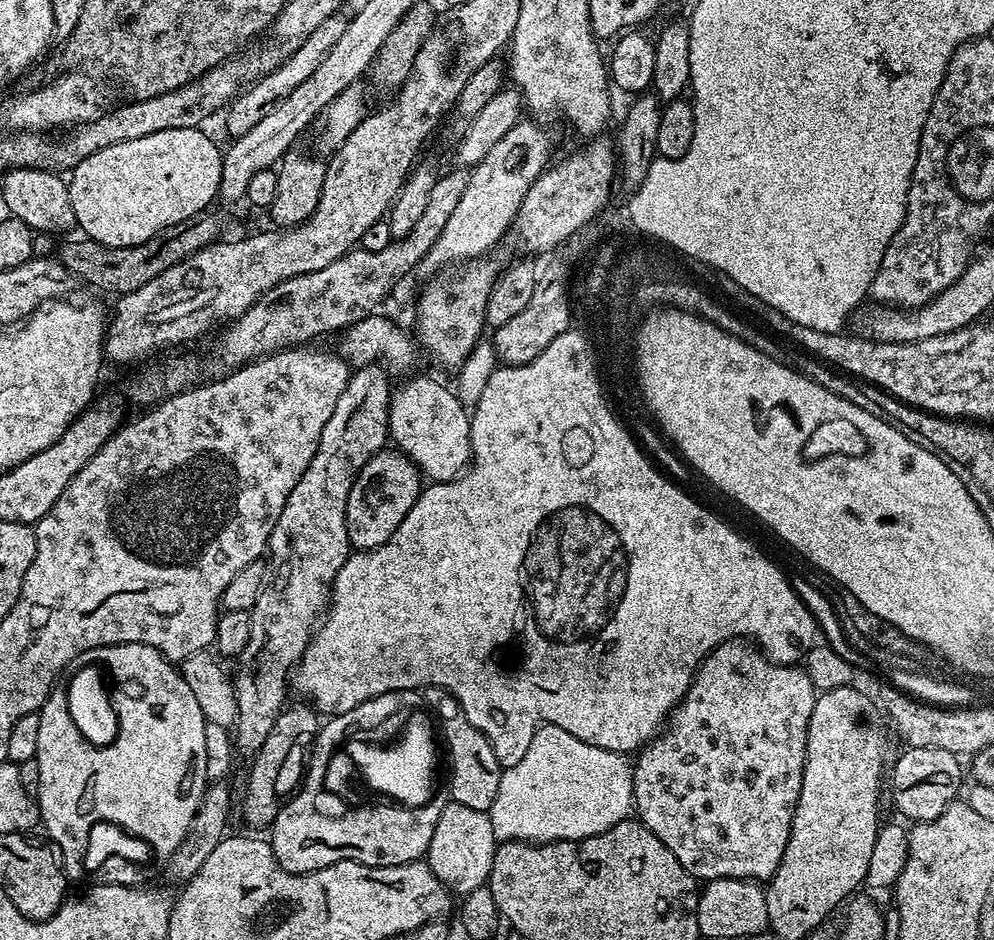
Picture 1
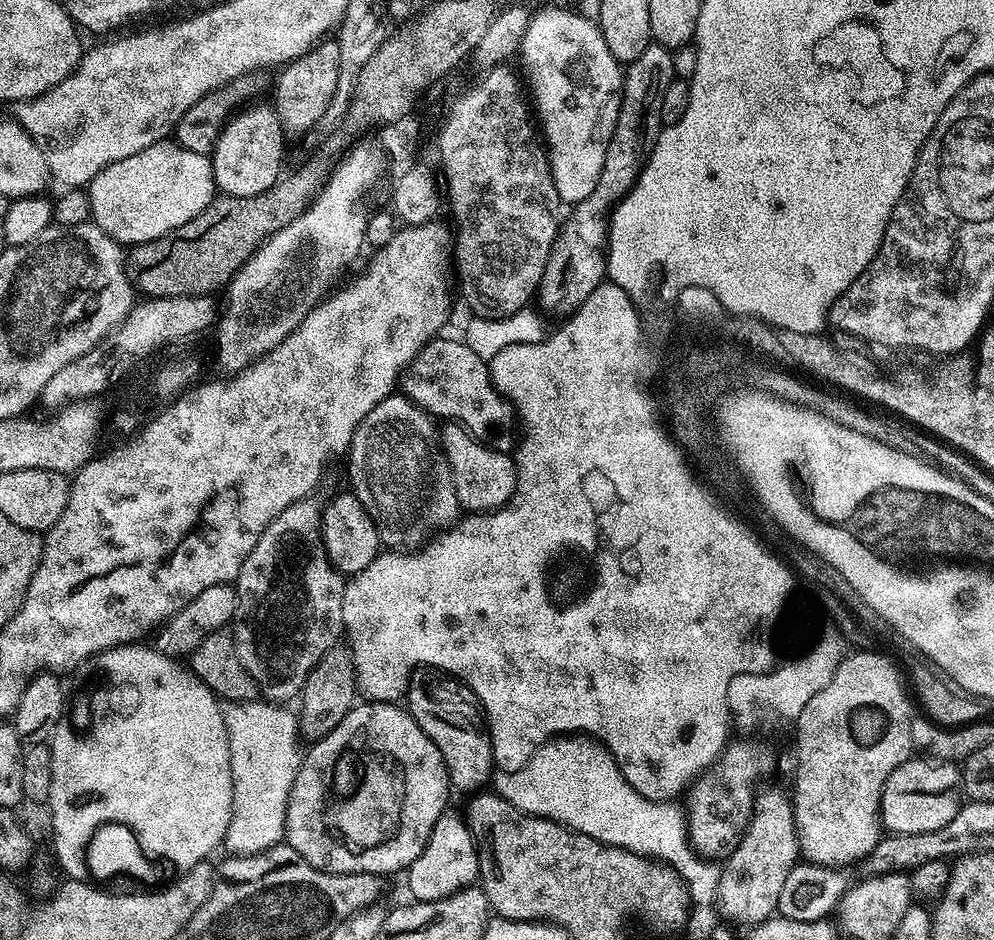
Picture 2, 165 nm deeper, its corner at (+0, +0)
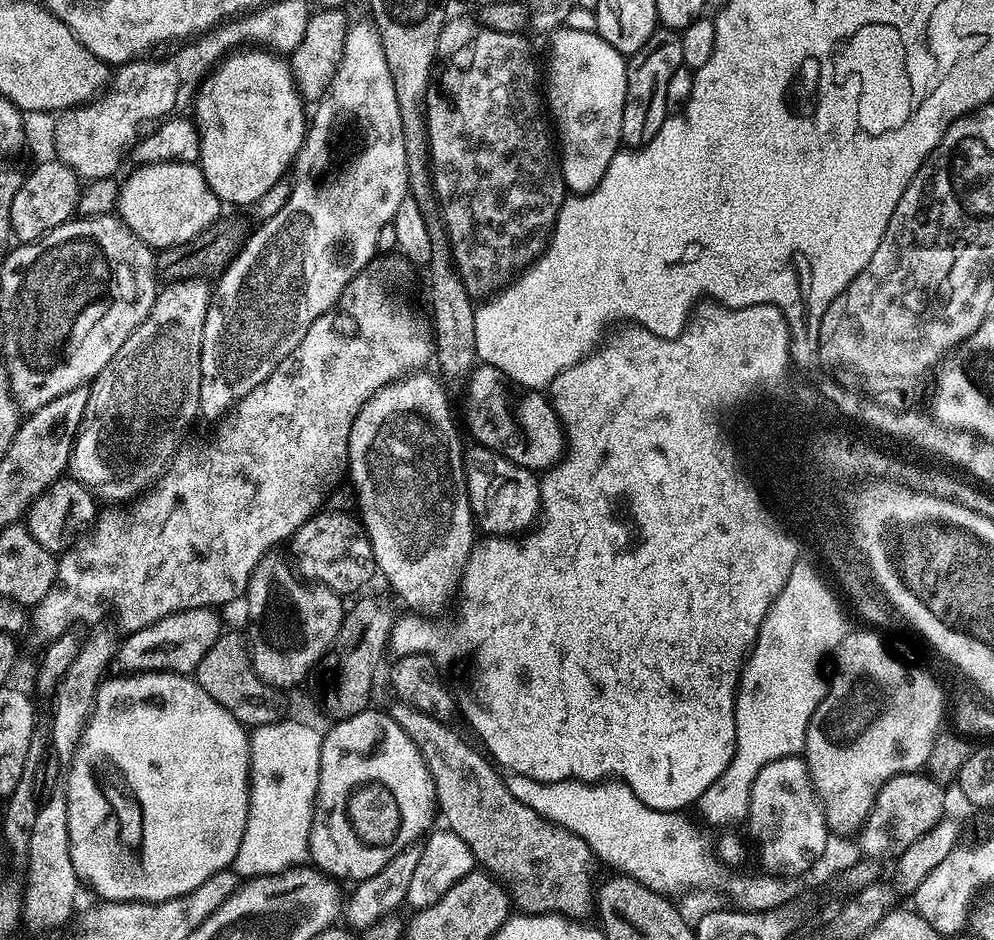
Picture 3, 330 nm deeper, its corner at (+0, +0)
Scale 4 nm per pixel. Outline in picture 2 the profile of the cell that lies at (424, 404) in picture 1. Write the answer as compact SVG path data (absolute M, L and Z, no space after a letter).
M448 422L443 427L438 432L440 447L444 449L444 457L448 459L461 509L472 514L487 514L508 503L516 489L516 466L513 457L509 453L488 447L470 435L462 424Z

